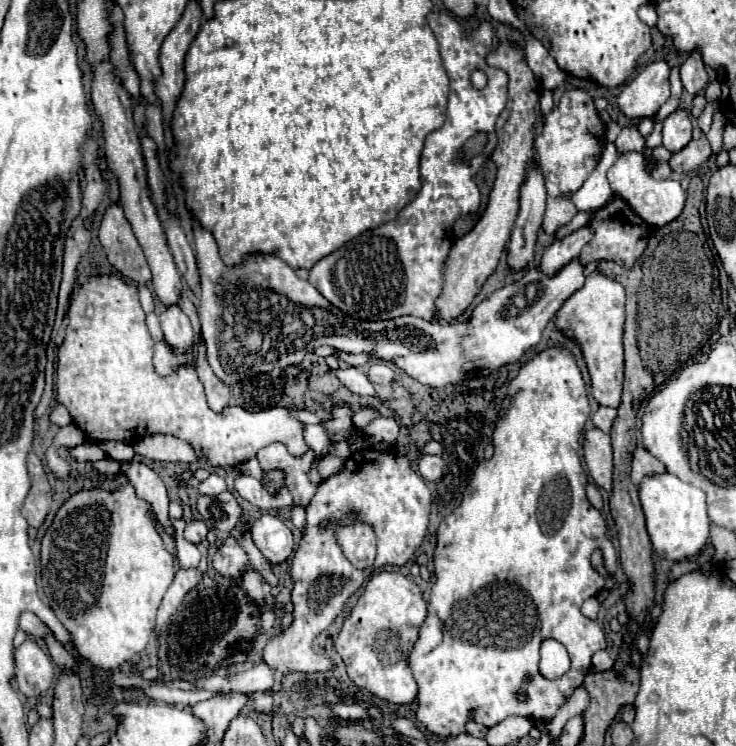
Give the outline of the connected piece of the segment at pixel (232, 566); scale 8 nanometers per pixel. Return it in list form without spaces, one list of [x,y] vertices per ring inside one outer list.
[[[228,537],[212,555],[212,567],[224,575],[234,579],[236,585],[240,585],[240,575],[248,569],[248,555],[238,543],[238,537]]]

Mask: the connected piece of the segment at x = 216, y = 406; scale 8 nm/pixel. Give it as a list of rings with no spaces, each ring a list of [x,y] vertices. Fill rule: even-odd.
[[[202,339],[198,341],[196,367],[198,367],[200,381],[202,381],[204,387],[206,387],[208,405],[210,405],[214,411],[222,411],[222,409],[228,405],[228,399],[230,399],[230,387],[228,387],[226,383],[220,383],[220,379],[216,379],[212,367],[208,365],[208,359],[206,359],[206,347],[204,347],[204,341],[202,341]]]

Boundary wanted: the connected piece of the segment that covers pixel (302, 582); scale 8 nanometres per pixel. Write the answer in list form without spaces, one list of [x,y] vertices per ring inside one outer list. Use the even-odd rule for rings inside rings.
[[[358,451],[350,455],[340,473],[324,479],[306,509],[306,533],[292,557],[294,621],[284,633],[272,637],[264,647],[264,661],[276,669],[274,691],[280,689],[280,681],[288,671],[318,673],[332,669],[334,663],[330,657],[318,655],[312,649],[314,637],[336,619],[348,597],[372,575],[374,569],[382,569],[386,565],[402,567],[426,535],[432,497],[424,479],[412,471],[408,459],[400,453],[376,451],[376,461],[364,461],[364,453],[366,451]],[[350,521],[364,521],[376,531],[378,553],[372,569],[356,569],[344,557],[334,539],[336,527]]]

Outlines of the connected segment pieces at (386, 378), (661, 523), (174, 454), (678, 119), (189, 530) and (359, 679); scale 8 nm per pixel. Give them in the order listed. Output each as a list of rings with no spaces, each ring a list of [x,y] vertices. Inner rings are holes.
[[[380,361],[380,363],[372,365],[370,371],[368,371],[368,379],[372,383],[392,383],[394,377],[396,377],[394,365],[388,363],[388,361]]]
[[[660,473],[648,475],[640,483],[640,501],[646,515],[646,529],[654,551],[670,561],[682,561],[698,555],[710,535],[710,521],[706,513],[706,493],[690,483],[684,483],[676,475]]]
[[[148,435],[134,445],[134,451],[146,459],[154,461],[174,461],[174,463],[192,463],[198,453],[184,441],[172,435]]]
[[[678,107],[674,113],[670,113],[662,123],[662,137],[664,137],[664,147],[672,153],[686,147],[692,139],[690,113],[682,107]]]
[[[200,520],[187,524],[184,530],[184,537],[191,543],[197,544],[206,538],[208,532],[207,525]]]
[[[378,571],[370,577],[364,593],[350,609],[342,631],[334,643],[344,659],[348,677],[362,689],[396,705],[412,703],[418,695],[412,669],[408,665],[410,645],[418,639],[418,629],[426,619],[426,603],[420,587],[400,571]]]

